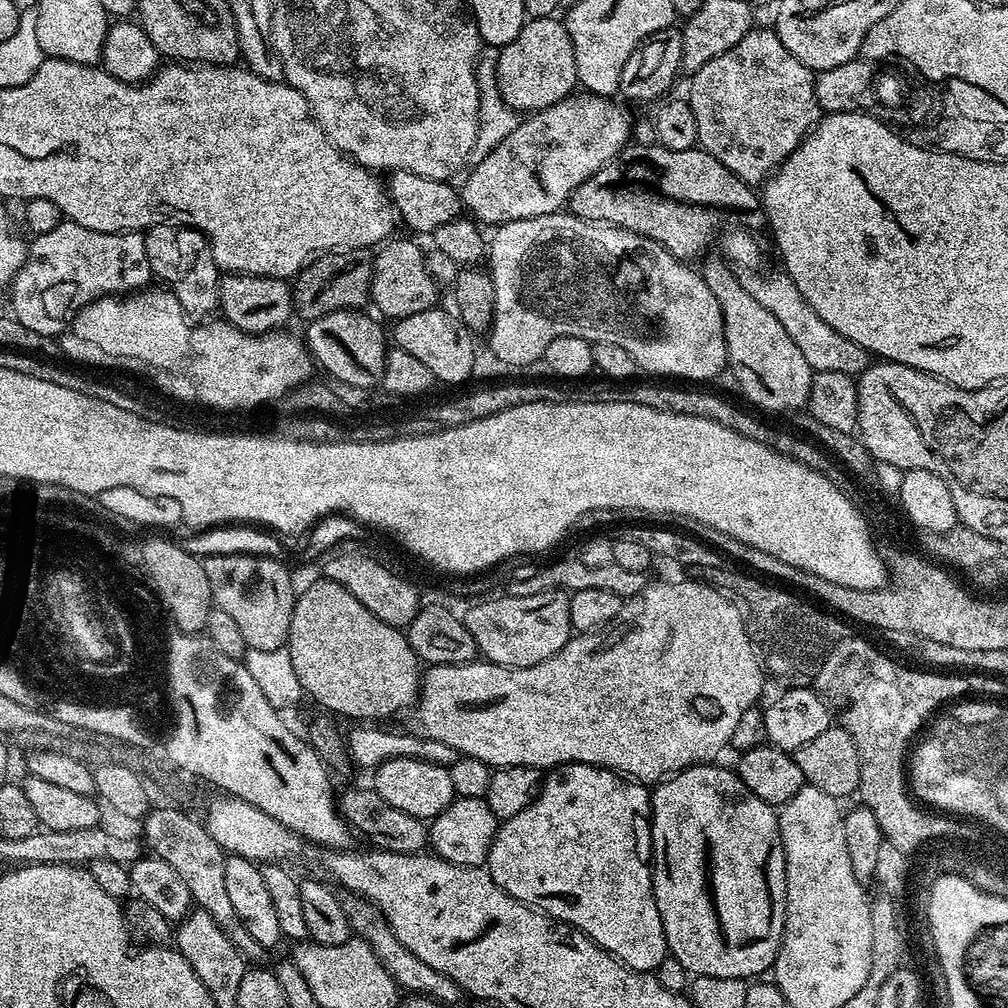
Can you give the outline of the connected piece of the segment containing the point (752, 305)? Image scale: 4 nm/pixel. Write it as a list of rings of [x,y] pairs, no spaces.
[[[709,255],[703,261],[702,275],[706,286],[710,286],[718,298],[724,319],[724,337],[728,364],[743,392],[752,404],[768,412],[790,412],[796,414],[807,405],[812,385],[812,367],[806,362],[802,350],[794,346],[790,334],[786,334],[782,322],[770,314],[738,282],[723,255]]]

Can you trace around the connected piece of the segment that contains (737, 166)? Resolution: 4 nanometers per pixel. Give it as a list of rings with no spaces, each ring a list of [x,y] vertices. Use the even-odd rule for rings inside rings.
[[[753,27],[752,31],[746,34],[746,38],[742,38],[742,42],[738,42],[738,46],[730,46],[730,50],[726,50],[726,54],[718,54],[718,58],[714,58],[714,62],[706,62],[706,66],[691,73],[690,80],[692,80],[692,85],[688,88],[686,99],[690,110],[694,110],[694,118],[698,122],[699,147],[703,148],[705,152],[714,154],[714,158],[718,158],[718,162],[722,162],[722,166],[726,166],[726,170],[738,174],[738,178],[742,178],[742,182],[753,186],[763,185],[781,164],[786,163],[788,156],[794,154],[794,150],[804,141],[805,136],[822,119],[822,109],[818,106],[816,97],[816,76],[811,68],[798,62],[798,58],[794,58],[794,54],[790,54],[790,50],[786,50],[786,46],[782,46],[782,42],[771,27]]]

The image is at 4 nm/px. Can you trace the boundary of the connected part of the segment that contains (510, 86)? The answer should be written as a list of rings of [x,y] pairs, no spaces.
[[[547,16],[537,20],[529,19],[522,26],[518,38],[504,48],[499,49],[496,60],[496,73],[494,79],[500,87],[500,96],[517,113],[531,114],[541,112],[543,108],[554,106],[577,91],[576,63],[574,62],[574,46],[568,33],[568,25],[563,19]]]

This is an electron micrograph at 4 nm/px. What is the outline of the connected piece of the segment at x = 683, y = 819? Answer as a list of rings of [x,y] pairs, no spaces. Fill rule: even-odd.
[[[719,763],[692,764],[681,772],[676,772],[661,780],[651,789],[652,801],[652,889],[654,902],[658,906],[658,914],[662,918],[662,930],[668,943],[668,951],[693,976],[709,976],[710,978],[760,978],[764,972],[776,963],[776,955],[780,949],[780,940],[784,937],[784,915],[786,914],[786,858],[780,837],[780,817],[777,809],[771,804],[762,802],[758,794],[754,794],[736,775],[731,767],[719,768]]]

